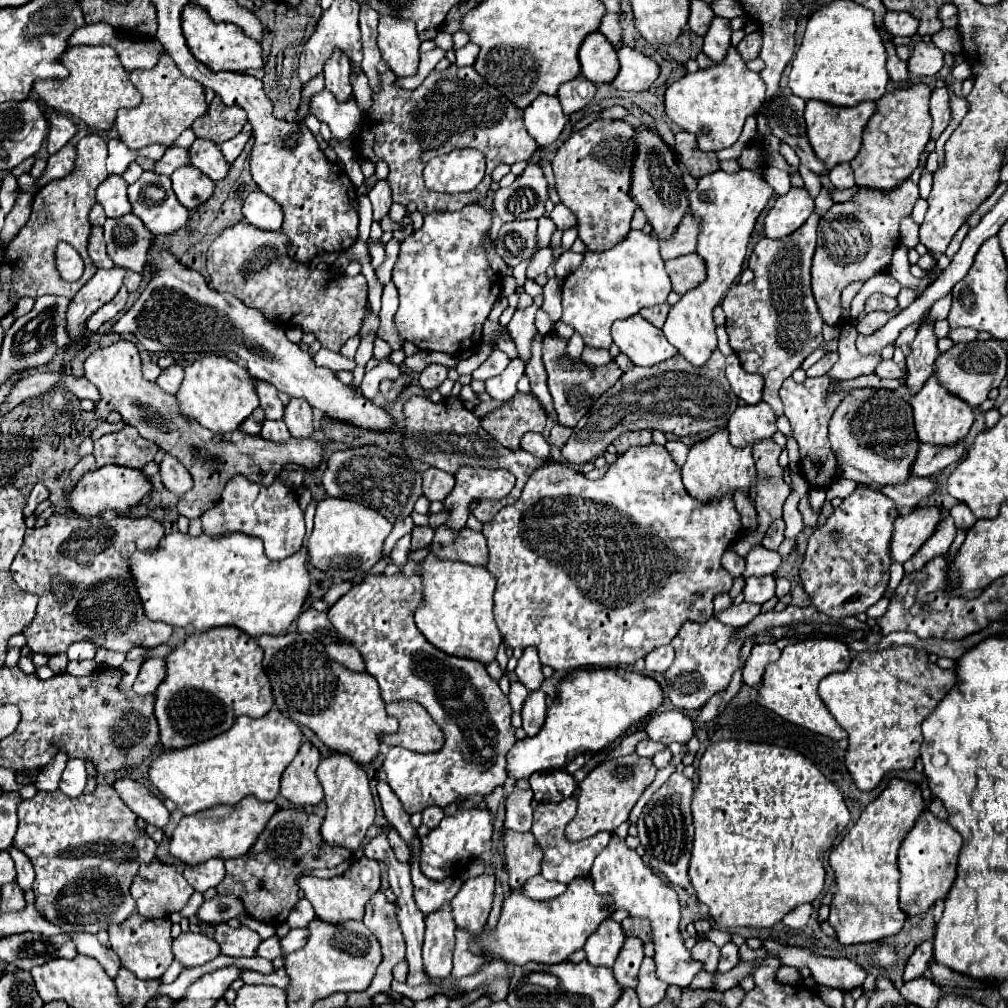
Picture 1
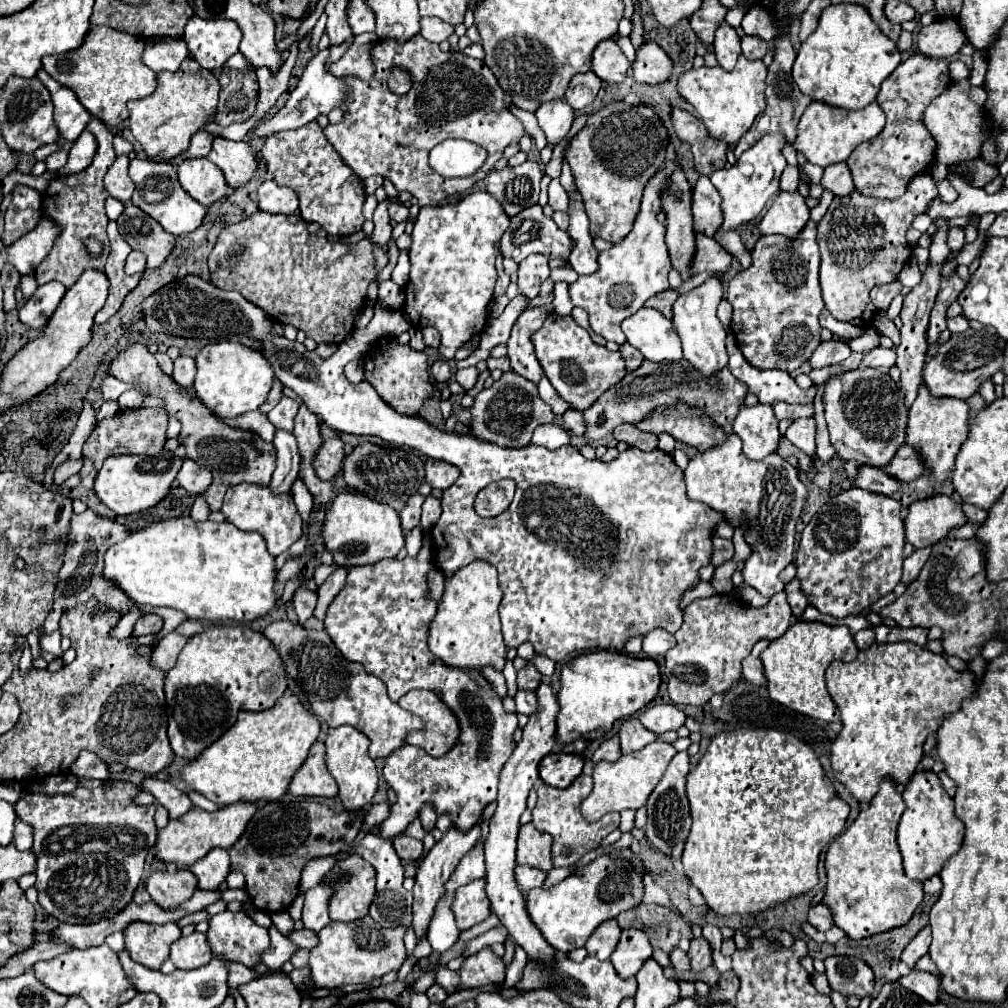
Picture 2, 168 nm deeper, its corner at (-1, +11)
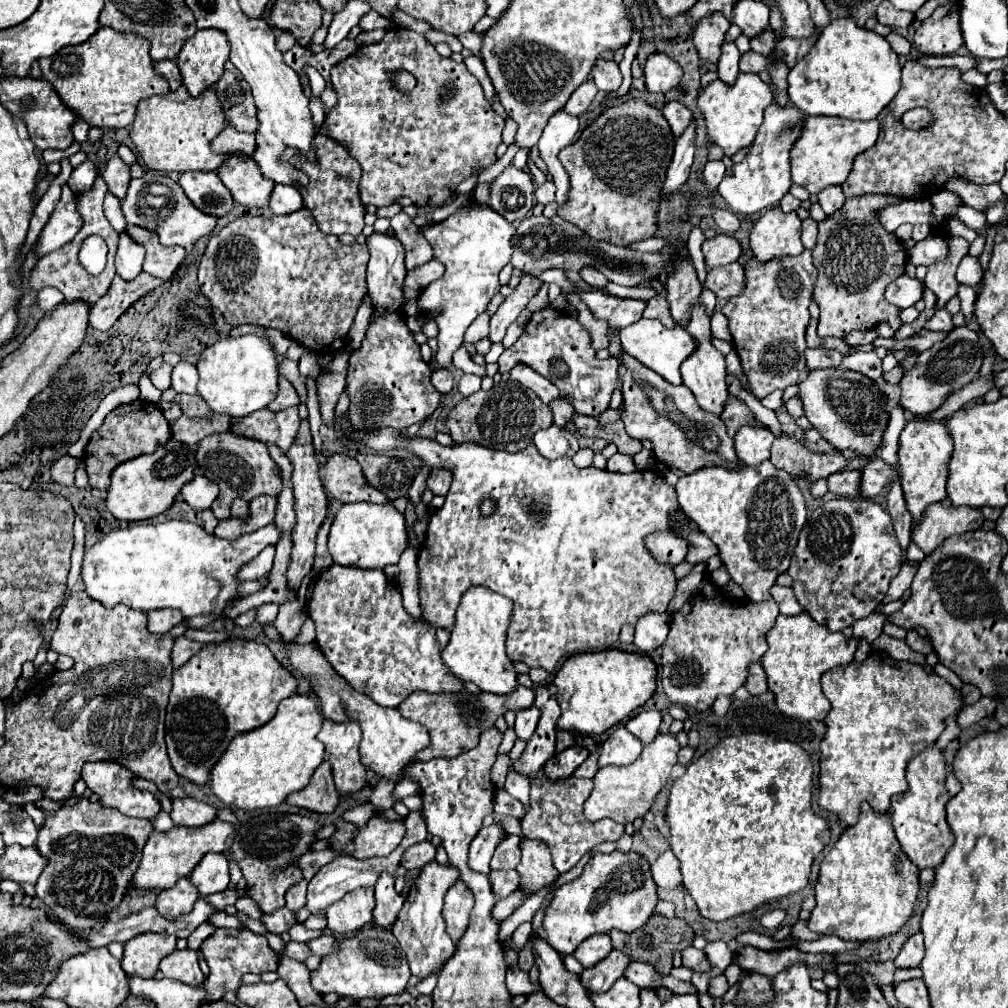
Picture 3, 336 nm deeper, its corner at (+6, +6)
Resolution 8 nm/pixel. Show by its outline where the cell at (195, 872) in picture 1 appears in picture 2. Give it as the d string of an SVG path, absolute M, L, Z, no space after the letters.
M212 849L206 857L196 861L190 871L198 877L198 889L216 891L230 873L230 855L226 849Z

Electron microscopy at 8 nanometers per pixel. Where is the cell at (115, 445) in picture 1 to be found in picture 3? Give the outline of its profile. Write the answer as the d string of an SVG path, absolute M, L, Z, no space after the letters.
M139 400L139 402L131 402L131 404L123 404L123 406L115 408L113 412L109 412L105 416L103 426L91 434L91 438L85 446L83 462L85 462L87 474L89 474L89 486L97 488L97 490L107 490L109 474L113 472L115 466L131 460L131 458L143 456L143 454L153 454L161 444L167 444L169 438L171 438L169 424L163 418L157 404Z

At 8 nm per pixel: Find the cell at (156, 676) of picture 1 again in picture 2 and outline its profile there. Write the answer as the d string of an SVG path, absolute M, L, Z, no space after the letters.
M168 633L164 639L160 639L160 643L154 647L154 665L162 667L164 671L170 671L178 659L178 653L182 651L182 647L186 645L188 637L174 633Z

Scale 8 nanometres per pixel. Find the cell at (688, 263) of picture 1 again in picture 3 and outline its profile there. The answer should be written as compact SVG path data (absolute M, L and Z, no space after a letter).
M719 234L713 240L705 240L701 246L703 254L705 254L705 264L707 268L715 268L715 266L723 266L723 264L731 264L739 258L741 254L741 246L735 238Z

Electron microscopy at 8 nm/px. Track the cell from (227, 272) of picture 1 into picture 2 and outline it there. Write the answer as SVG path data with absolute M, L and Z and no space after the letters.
M264 211L224 227L218 235L214 251L208 257L208 267L210 283L216 287L224 291L238 291L250 303L258 305L270 319L302 329L306 337L314 339L316 343L332 345L342 343L342 339L352 333L354 319L366 305L366 289L378 275L376 261L372 257L372 243L368 239L358 245L342 241L334 243L328 241L328 233L324 229L310 233L304 219L288 219L288 215L270 215Z

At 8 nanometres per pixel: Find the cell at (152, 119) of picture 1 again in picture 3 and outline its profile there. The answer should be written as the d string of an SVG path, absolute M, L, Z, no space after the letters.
M183 84L167 96L151 96L139 102L135 122L131 124L131 140L149 170L187 172L217 170L225 154L215 154L209 142L227 126L217 94L209 88L193 98Z

